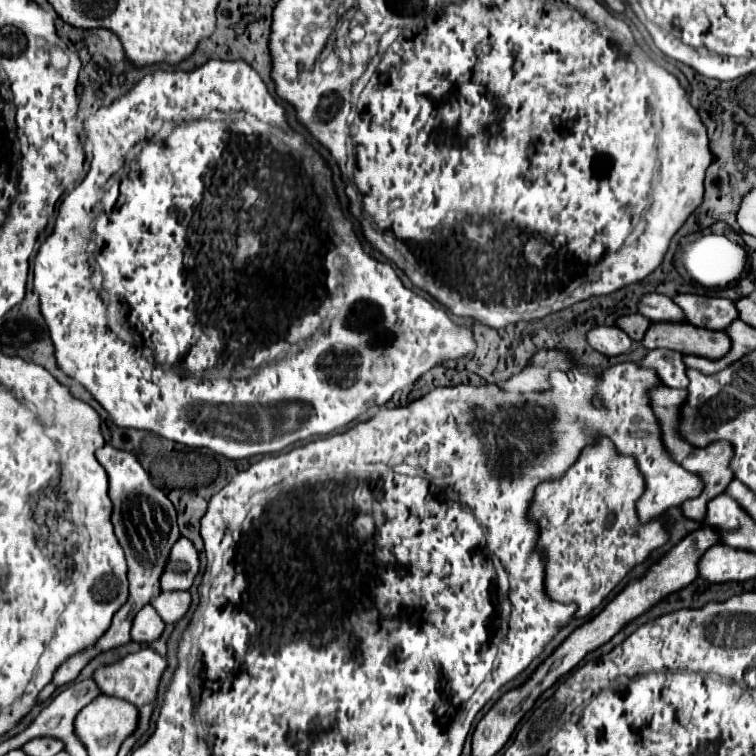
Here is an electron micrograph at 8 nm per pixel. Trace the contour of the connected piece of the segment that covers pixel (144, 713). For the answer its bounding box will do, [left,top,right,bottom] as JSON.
[92,647,166,747]

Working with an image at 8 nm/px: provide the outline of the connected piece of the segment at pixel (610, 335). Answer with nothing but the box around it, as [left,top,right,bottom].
[586,325,632,355]

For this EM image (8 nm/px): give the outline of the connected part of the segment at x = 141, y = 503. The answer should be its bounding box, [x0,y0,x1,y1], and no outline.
[52,443,180,687]

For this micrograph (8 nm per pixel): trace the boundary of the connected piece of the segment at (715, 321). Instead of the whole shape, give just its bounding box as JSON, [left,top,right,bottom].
[672,295,738,329]

